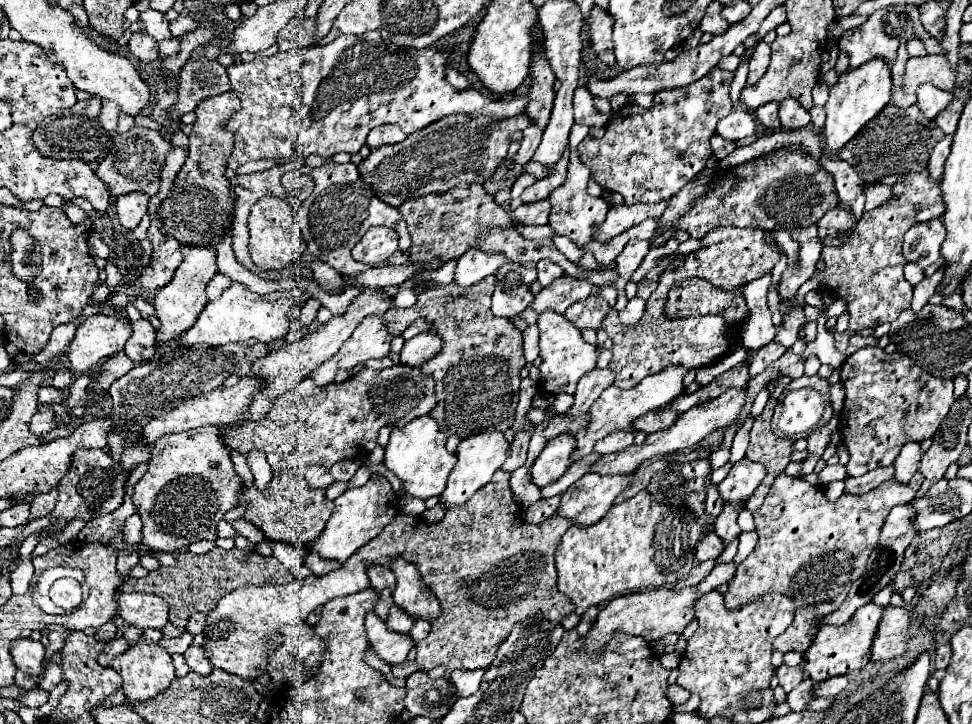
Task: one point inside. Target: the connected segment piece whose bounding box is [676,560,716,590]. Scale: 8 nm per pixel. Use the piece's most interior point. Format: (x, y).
(698, 574)

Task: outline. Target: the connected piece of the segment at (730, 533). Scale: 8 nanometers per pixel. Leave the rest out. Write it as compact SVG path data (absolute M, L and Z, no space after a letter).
M724 502L722 506L722 512L718 514L716 522L714 522L714 532L724 540L724 544L728 544L734 536L740 534L740 528L736 524L736 518L738 514L746 508L746 502L742 502L740 506L732 506L728 502Z

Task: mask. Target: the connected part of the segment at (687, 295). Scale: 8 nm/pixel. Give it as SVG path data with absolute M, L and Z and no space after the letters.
M688 278L670 288L666 304L664 304L664 314L670 320L684 320L684 318L692 318L692 316L714 314L714 316L722 316L728 328L736 328L738 332L742 332L748 324L748 304L742 296L742 290L744 290L744 286L740 286L736 290L724 290L724 288L712 286L704 278Z

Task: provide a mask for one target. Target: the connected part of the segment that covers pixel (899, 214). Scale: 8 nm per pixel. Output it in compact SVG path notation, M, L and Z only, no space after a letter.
M928 172L904 176L900 184L892 186L892 200L884 204L884 208L862 214L856 232L850 234L844 246L822 248L824 268L816 270L810 280L822 280L822 292L830 292L834 298L846 300L850 330L860 332L864 328L894 322L902 310L910 308L912 286L902 274L906 264L902 256L902 236L908 228L912 228L912 224L934 220L942 212L944 206L940 204L940 182L932 184L932 180L928 180Z

